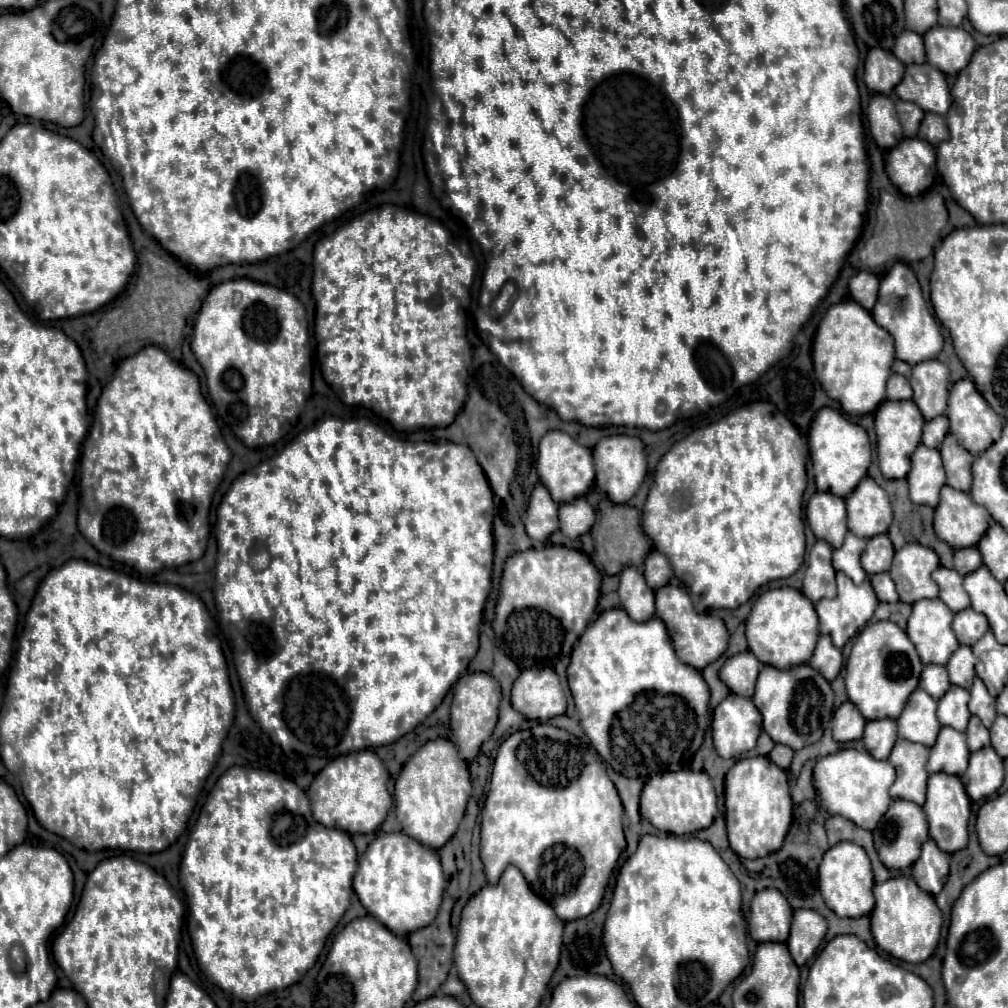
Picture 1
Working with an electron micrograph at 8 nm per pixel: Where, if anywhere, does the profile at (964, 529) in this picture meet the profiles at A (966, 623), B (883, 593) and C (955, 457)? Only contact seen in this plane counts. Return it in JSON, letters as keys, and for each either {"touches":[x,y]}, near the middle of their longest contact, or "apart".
{"A":"apart","B":"apart","C":{"touches":[955,488]}}

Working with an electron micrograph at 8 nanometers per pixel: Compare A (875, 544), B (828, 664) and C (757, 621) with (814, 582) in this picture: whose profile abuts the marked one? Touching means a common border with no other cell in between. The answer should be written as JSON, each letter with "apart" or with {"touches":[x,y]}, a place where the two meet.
{"A":"apart","B":"apart","C":{"touches":[806,597]}}

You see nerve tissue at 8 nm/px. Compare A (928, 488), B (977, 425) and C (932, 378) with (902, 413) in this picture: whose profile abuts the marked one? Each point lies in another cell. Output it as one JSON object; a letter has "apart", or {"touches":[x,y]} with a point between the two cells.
{"A":{"touches":[910,458]},"B":"apart","C":{"touches":[918,408]}}

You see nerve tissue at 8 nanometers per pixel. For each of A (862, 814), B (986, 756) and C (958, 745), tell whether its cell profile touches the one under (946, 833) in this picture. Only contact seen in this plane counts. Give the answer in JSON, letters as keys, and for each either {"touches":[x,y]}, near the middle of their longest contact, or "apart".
{"A":"apart","B":{"touches":[965,789]},"C":{"touches":[945,773]}}

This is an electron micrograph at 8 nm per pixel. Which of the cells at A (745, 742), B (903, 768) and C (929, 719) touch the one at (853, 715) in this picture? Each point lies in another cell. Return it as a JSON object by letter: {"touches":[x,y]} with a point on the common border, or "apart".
{"A":"apart","B":"apart","C":"apart"}

